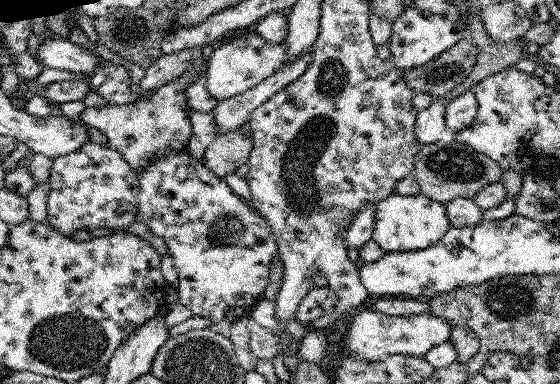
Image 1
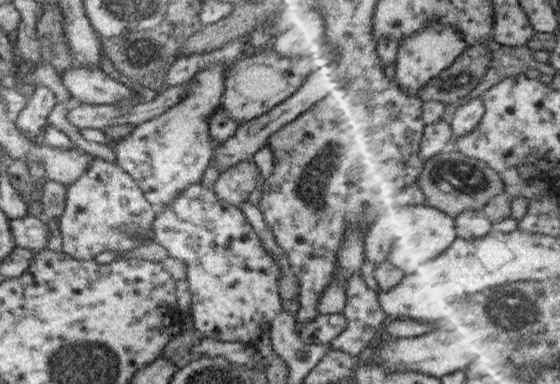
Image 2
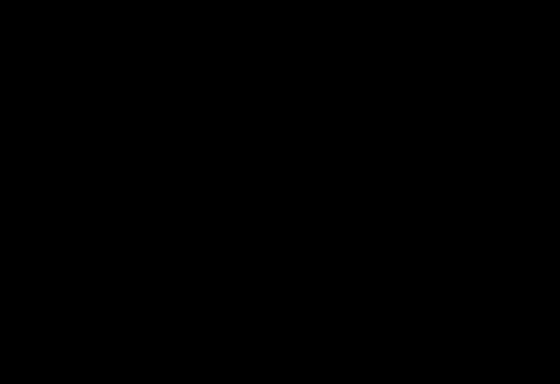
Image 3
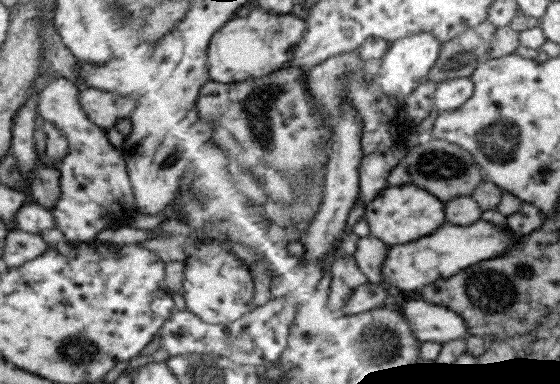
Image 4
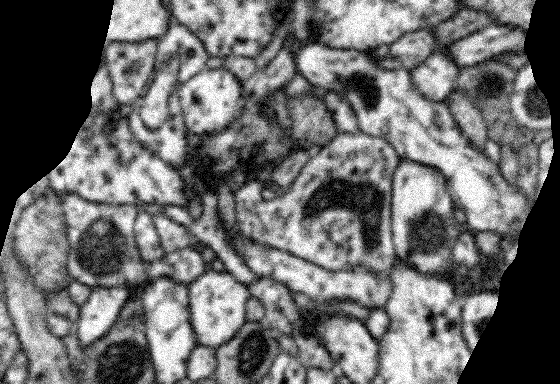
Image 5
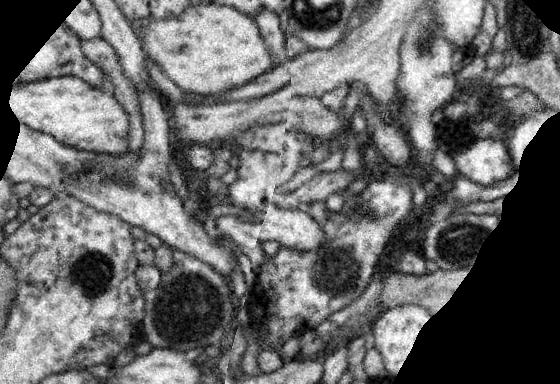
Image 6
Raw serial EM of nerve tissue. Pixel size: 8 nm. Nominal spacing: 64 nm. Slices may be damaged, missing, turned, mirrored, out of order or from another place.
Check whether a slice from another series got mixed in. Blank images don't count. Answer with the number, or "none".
6

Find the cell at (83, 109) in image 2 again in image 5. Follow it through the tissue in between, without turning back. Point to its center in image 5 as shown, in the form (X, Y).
(410, 50)

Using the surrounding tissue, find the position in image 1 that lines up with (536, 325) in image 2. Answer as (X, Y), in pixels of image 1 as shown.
(529, 315)

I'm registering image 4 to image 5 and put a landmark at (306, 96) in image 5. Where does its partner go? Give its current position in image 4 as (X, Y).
(186, 201)

